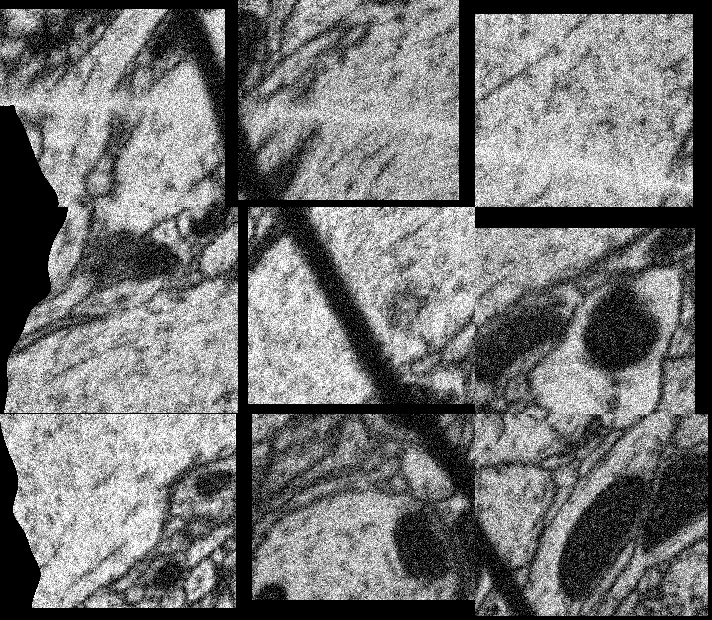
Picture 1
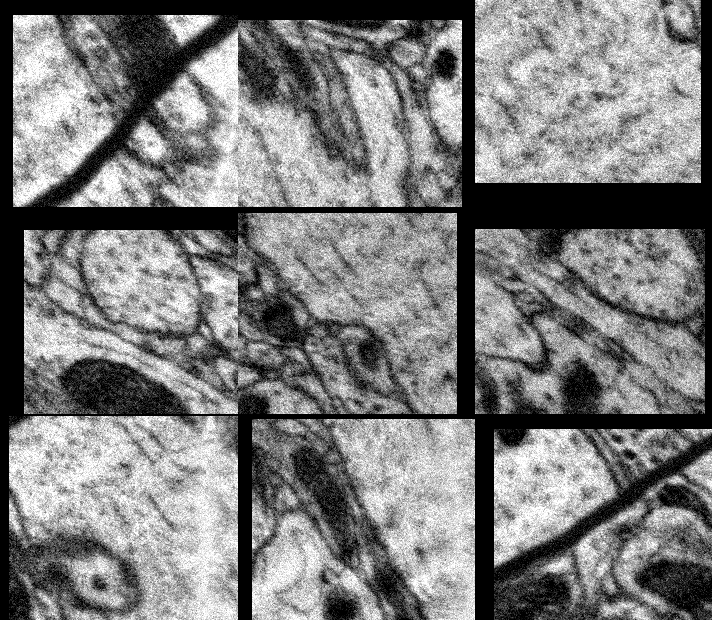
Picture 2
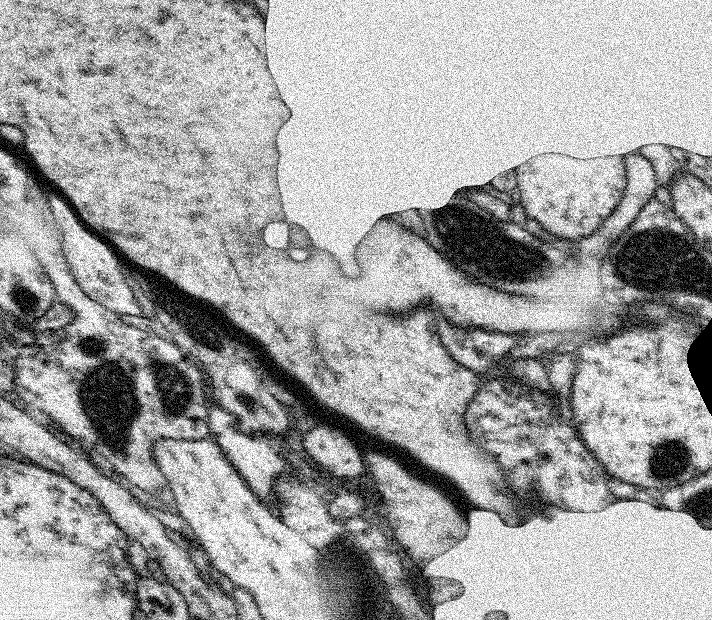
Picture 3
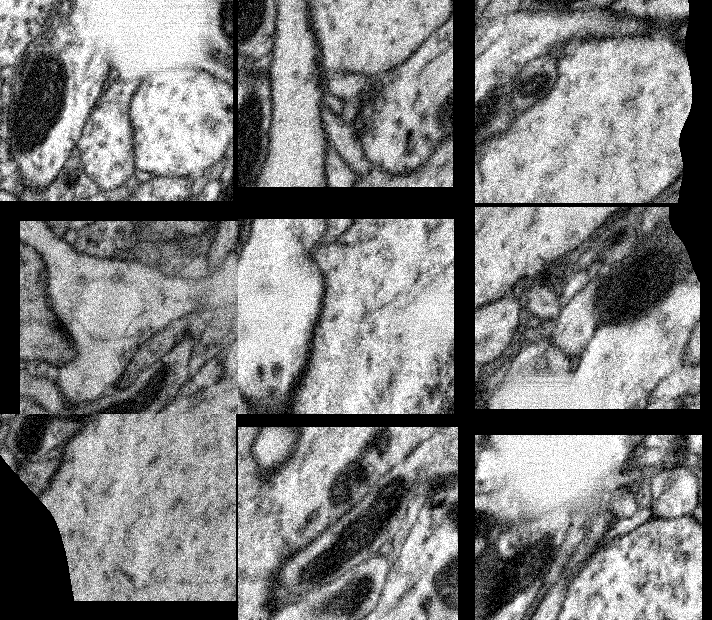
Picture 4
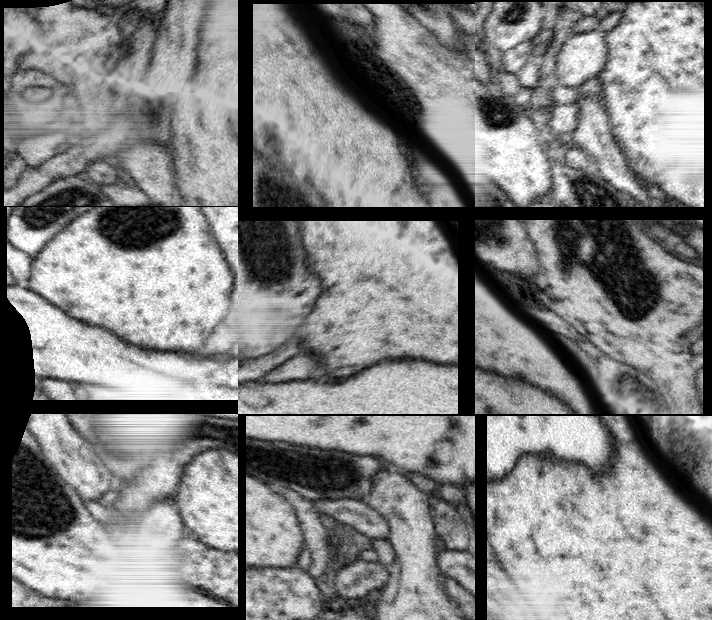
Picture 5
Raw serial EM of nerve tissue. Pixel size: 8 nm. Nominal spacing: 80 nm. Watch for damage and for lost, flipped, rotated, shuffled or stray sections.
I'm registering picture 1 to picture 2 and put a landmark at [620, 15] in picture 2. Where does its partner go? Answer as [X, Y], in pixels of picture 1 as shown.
[485, 25]

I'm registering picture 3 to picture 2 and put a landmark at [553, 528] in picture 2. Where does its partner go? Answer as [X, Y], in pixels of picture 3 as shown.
[651, 371]

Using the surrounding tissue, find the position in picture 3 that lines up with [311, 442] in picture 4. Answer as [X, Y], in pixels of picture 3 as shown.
[232, 279]

